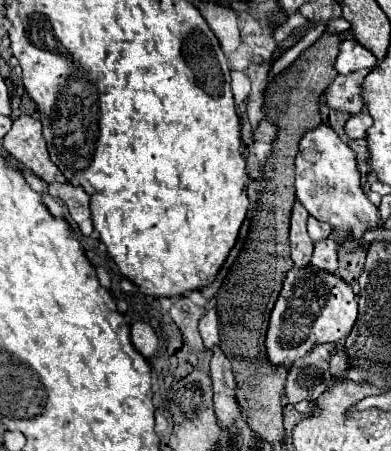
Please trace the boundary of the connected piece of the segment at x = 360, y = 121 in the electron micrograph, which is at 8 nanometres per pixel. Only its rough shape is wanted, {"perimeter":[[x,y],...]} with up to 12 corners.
{"perimeter":[[369,112],[353,114],[345,124],[349,138],[363,138],[371,128]]}

